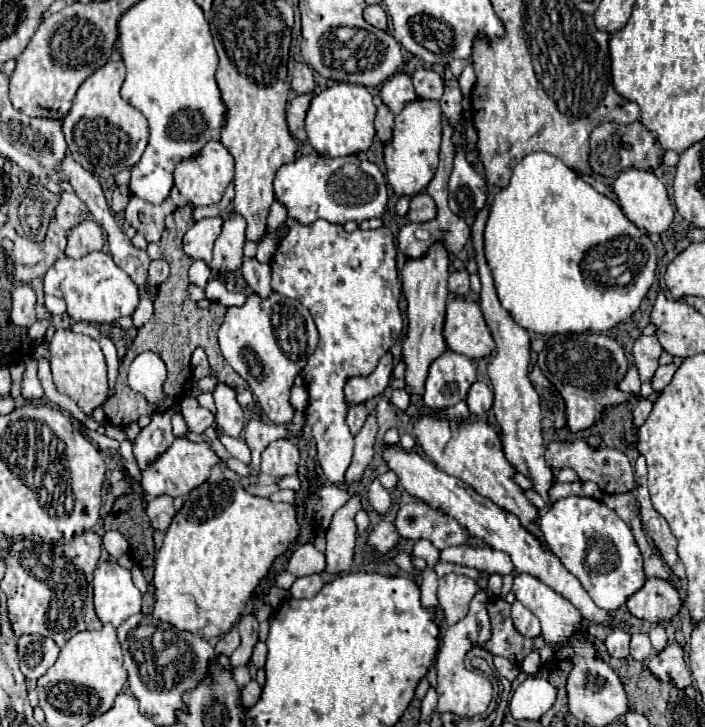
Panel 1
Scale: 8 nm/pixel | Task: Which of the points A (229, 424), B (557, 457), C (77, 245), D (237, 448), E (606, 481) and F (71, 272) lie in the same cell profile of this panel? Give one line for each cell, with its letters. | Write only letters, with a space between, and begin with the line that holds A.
A
B E
C
D
F

